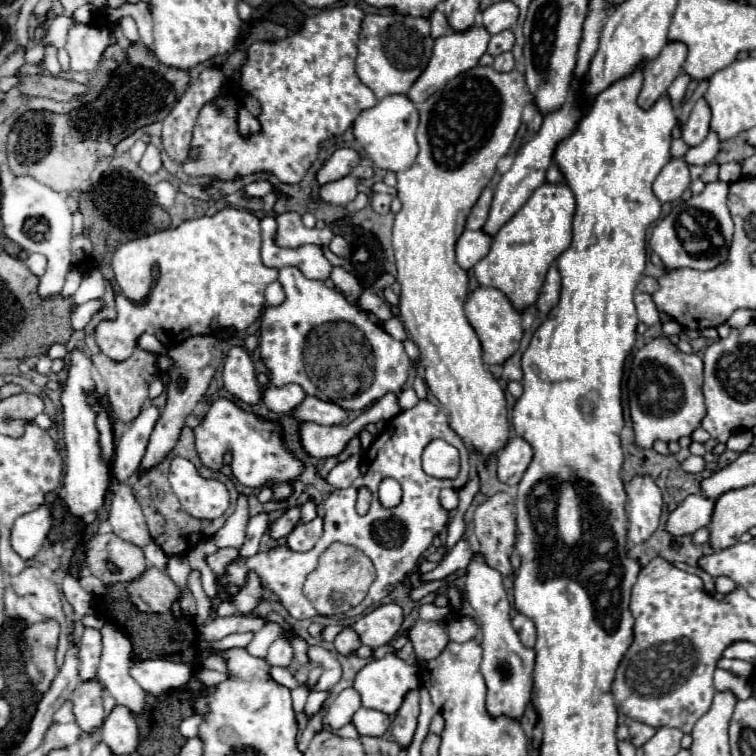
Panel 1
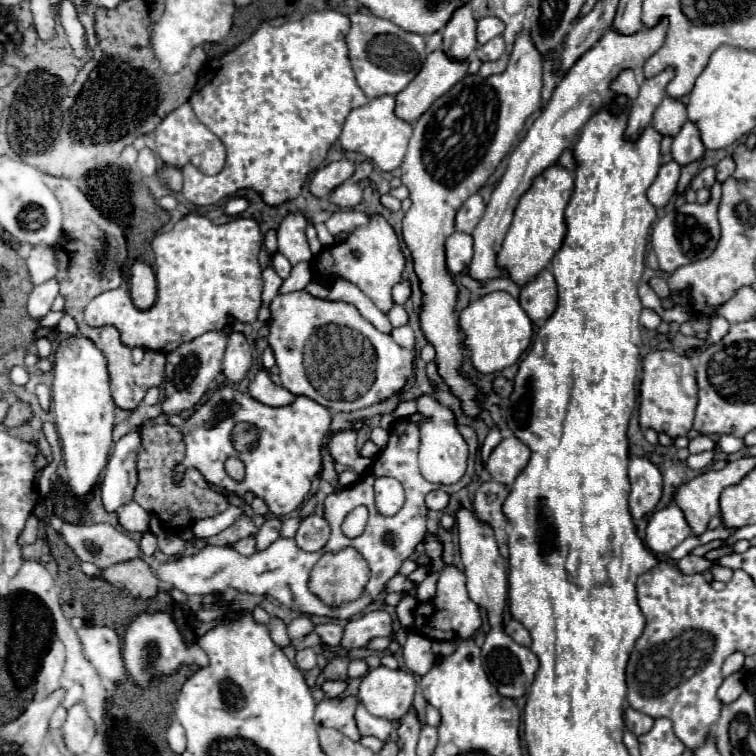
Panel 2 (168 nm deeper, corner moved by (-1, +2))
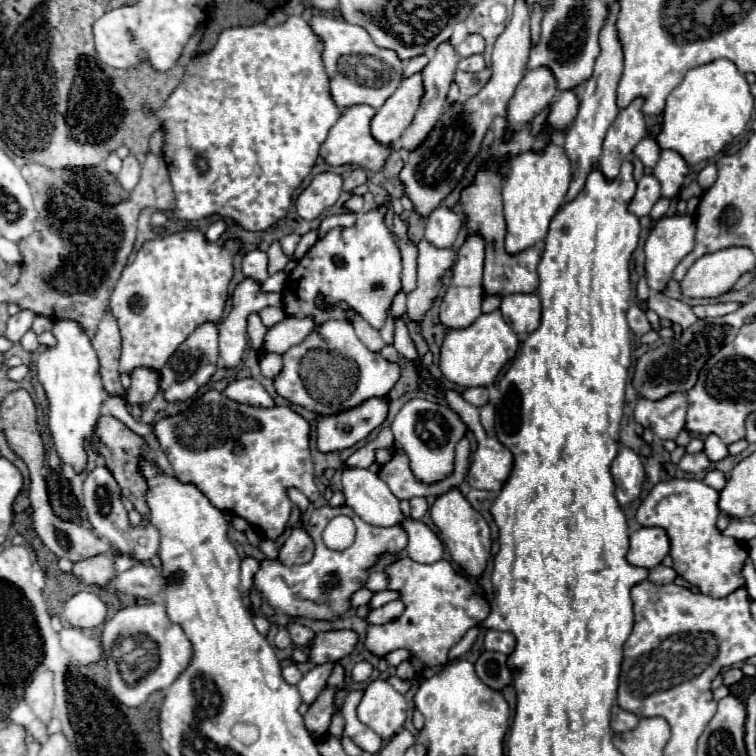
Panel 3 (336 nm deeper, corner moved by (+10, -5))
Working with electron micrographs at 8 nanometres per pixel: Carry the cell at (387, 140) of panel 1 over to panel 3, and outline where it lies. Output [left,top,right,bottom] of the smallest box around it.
[321,104,391,172]

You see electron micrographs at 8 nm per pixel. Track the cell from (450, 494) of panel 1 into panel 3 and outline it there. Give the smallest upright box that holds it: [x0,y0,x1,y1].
[409,498,429,520]

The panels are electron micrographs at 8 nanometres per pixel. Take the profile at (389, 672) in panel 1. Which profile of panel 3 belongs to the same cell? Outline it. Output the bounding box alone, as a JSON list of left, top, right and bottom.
[357,680,407,738]

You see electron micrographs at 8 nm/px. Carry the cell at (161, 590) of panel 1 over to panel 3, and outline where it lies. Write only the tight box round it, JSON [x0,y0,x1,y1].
[73,556,117,586]

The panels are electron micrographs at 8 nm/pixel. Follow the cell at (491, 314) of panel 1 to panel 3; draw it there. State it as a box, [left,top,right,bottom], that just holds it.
[441,310,519,388]

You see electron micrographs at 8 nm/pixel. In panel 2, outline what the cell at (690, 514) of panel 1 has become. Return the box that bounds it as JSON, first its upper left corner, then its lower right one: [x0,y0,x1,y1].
[646,503,692,555]

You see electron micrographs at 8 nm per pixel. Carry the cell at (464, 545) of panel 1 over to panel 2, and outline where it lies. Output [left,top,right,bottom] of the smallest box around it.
[386,575,416,593]

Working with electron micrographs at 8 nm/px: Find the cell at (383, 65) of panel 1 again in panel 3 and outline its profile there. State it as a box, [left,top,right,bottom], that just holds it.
[309,16,405,108]

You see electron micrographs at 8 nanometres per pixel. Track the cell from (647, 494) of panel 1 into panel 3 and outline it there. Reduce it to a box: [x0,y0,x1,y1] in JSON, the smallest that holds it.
[611,448,645,508]

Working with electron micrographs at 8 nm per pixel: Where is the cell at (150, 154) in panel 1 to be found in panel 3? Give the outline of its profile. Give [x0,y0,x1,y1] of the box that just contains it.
[117,154,141,190]

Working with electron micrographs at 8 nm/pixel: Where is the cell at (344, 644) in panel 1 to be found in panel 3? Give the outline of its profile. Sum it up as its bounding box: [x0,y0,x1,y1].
[287,624,315,646]

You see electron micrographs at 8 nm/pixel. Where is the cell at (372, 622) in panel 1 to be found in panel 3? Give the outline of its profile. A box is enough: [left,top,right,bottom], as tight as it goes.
[311,630,359,664]

